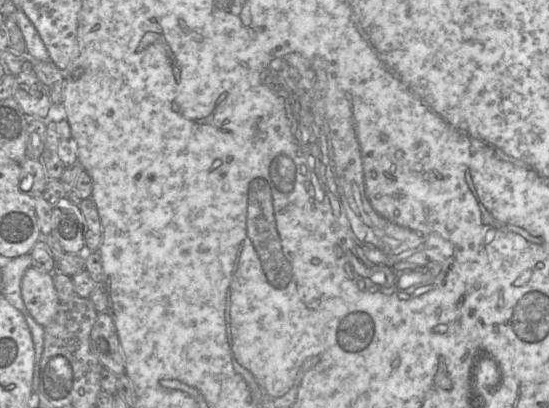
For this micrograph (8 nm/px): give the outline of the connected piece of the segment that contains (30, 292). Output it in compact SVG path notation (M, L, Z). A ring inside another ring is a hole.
M29 267L21 281L21 295L28 312L39 325L46 327L54 319L60 301L52 273Z

